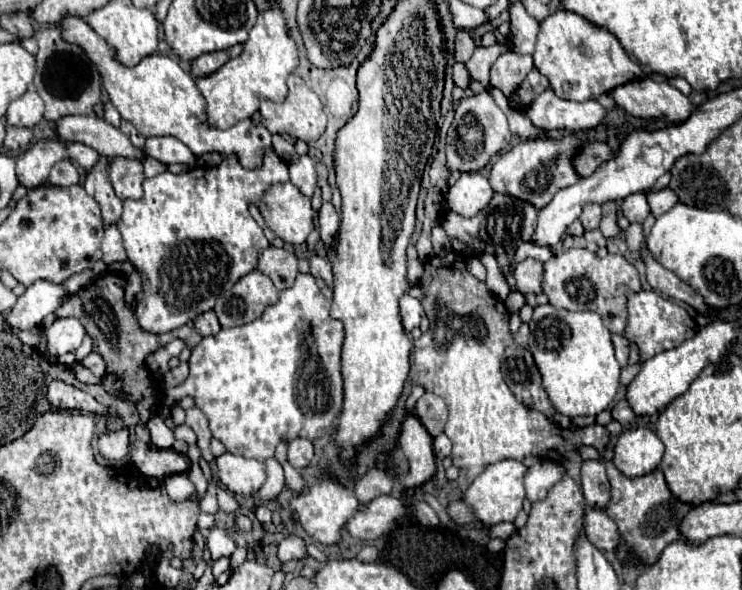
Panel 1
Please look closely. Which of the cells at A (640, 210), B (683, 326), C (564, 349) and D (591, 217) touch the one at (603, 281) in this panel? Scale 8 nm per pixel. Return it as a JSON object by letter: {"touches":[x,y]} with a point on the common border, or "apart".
{"A":"apart","B":{"touches":[627,310]},"C":{"touches":[584,310]},"D":"apart"}

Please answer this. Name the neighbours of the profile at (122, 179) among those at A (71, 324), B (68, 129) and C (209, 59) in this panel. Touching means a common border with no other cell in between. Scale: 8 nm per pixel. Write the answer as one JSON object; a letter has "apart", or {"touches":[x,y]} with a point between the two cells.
{"A":"apart","B":{"touches":[126,158]},"C":"apart"}

